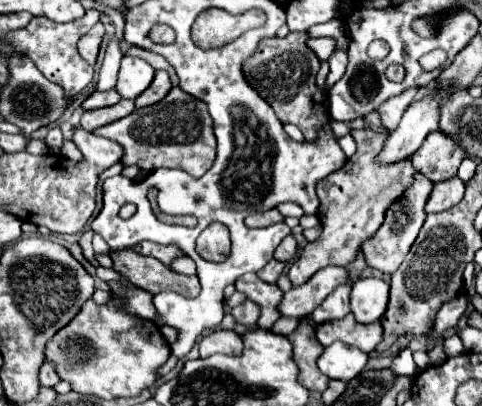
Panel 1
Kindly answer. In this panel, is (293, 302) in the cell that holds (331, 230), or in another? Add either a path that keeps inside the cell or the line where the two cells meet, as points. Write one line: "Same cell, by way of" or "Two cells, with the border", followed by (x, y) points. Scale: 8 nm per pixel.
Two cells, with the border (293, 287), (305, 284), (310, 278), (314, 277), (316, 272), (319, 272), (326, 266), (345, 266)

